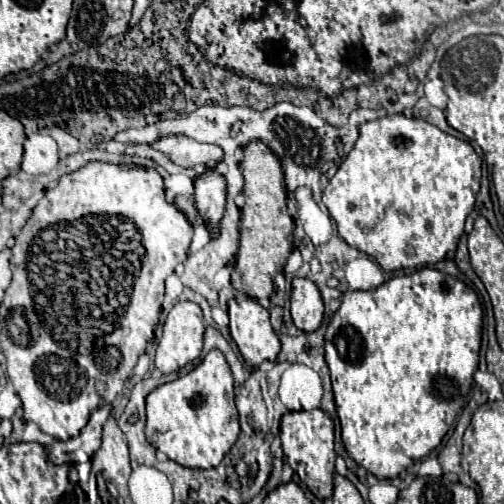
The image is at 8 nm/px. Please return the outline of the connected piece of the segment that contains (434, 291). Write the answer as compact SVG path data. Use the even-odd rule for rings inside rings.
M417 269L413 273L397 275L385 281L381 287L373 291L345 291L341 297L341 307L335 311L327 333L325 333L325 361L331 371L331 383L333 383L333 395L335 395L335 405L337 405L338 418L341 419L341 435L345 449L349 457L365 467L369 473L373 473L377 479L395 479L403 469L407 469L413 461L423 459L429 455L435 447L441 445L445 433L453 425L457 413L465 407L467 395L473 385L473 373L479 363L479 347L481 347L481 323L483 323L483 313L479 299L471 287L467 287L463 281L441 273L437 269Z

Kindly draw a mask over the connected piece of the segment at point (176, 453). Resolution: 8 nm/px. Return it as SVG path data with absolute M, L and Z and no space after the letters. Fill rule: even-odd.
M211 351L187 375L165 383L147 395L147 441L171 461L189 469L217 467L239 437L231 369L221 351Z

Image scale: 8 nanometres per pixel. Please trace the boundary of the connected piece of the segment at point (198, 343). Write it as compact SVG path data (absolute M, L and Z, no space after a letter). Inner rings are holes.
M179 301L171 313L167 315L167 321L163 325L163 337L157 345L155 353L155 367L161 373L179 373L187 369L187 365L195 363L201 355L203 349L203 333L205 333L205 323L203 323L203 313L197 303L191 301Z

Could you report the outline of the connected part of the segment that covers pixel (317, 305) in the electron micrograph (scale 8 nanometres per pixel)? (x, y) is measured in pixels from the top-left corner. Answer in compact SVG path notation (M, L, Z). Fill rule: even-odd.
M293 279L291 317L297 329L313 333L323 321L323 301L317 285L309 279Z

